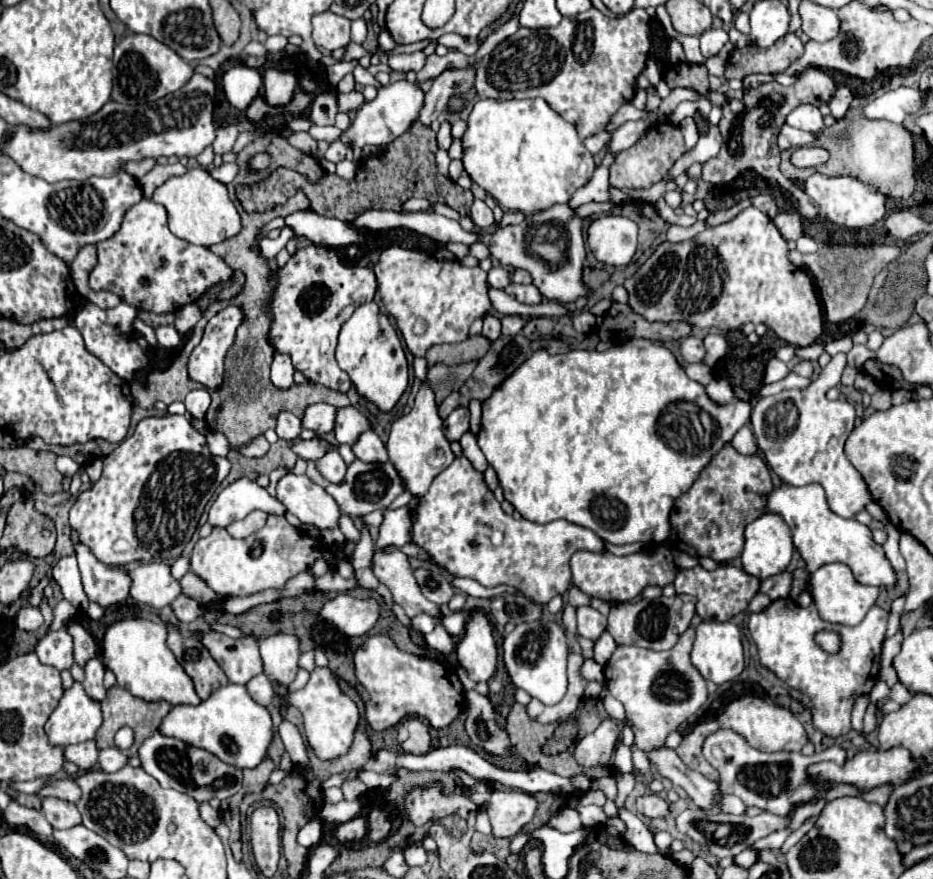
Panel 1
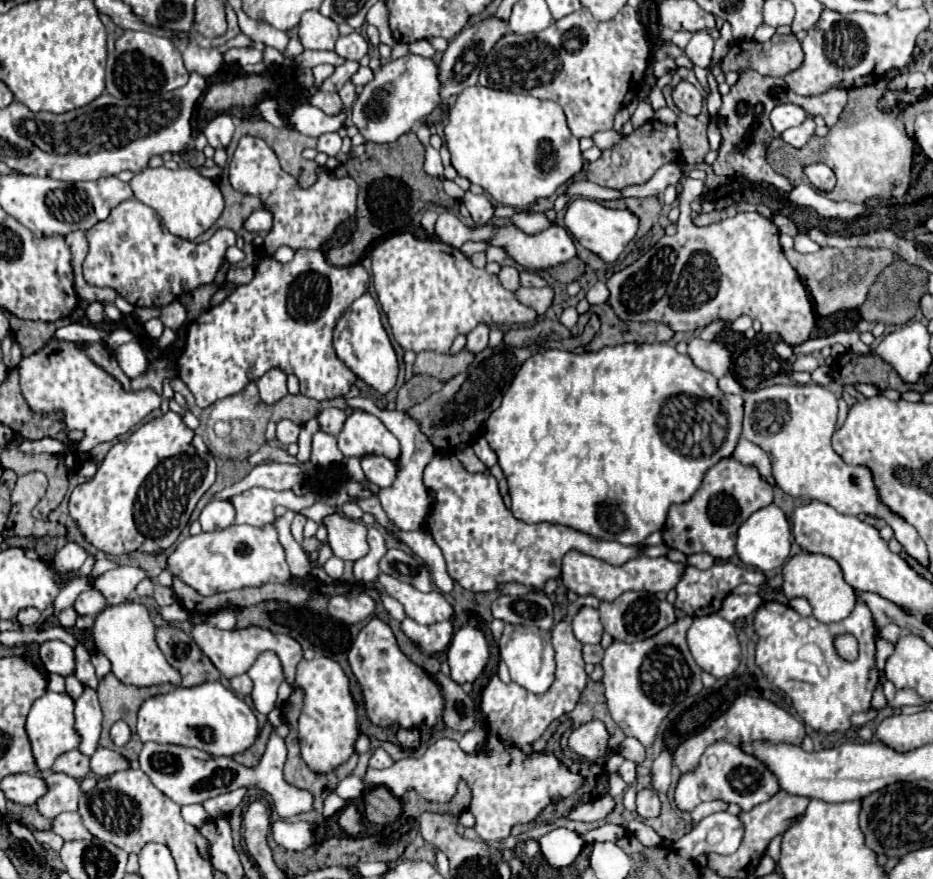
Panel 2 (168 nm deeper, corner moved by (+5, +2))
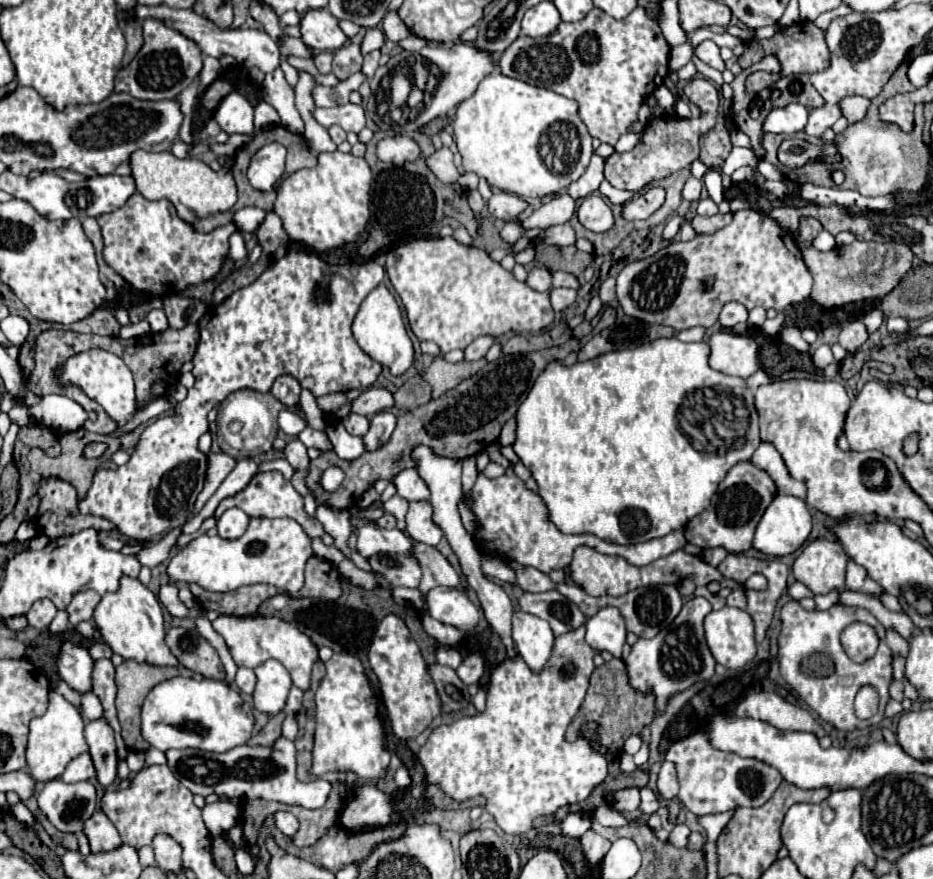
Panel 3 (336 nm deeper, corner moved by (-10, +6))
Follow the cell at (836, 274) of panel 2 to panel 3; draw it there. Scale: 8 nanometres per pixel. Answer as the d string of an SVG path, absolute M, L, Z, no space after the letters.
M853 241L851 245L837 247L825 253L813 247L803 247L801 251L803 261L815 279L811 299L827 309L865 299L883 299L911 269L913 261L913 253L907 245L899 243L885 245L877 241Z

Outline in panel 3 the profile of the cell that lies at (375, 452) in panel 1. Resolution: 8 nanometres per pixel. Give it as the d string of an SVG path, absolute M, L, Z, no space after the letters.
M403 469L399 471L391 483L397 489L397 495L407 499L407 501L421 501L421 499L429 499L427 493L427 485L423 485L423 479L415 473L415 469Z

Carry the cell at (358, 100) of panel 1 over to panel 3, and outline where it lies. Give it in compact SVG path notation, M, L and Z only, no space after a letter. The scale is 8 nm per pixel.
M355 75L353 79L341 81L337 87L315 85L315 89L313 89L315 105L317 105L317 107L335 107L335 105L347 103L347 101L349 101L349 93L351 93L353 89L359 89L359 85L363 83L363 81L359 81L359 79L361 79L361 77Z

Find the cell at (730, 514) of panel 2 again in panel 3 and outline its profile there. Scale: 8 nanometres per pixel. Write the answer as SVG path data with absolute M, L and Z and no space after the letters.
M741 461L733 465L727 477L719 483L717 493L711 499L711 505L697 517L693 517L685 527L685 539L701 549L723 547L729 553L745 553L753 545L753 533L763 517L769 503L775 499L777 487L771 481L769 473L755 467L751 461Z

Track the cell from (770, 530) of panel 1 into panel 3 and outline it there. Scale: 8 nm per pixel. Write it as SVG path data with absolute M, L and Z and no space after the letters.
M777 495L755 529L753 547L771 557L785 557L789 553L795 553L807 541L809 533L811 533L811 515L807 511L805 501L791 495Z

